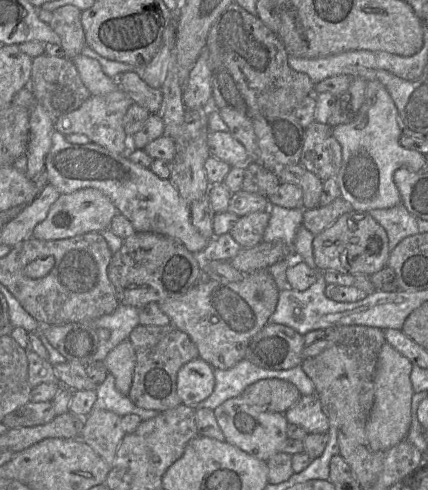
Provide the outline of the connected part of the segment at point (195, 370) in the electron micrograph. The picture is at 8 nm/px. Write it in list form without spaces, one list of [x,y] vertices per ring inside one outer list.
[[[200,357],[184,364],[177,374],[177,393],[182,404],[194,407],[214,391],[213,367]]]

